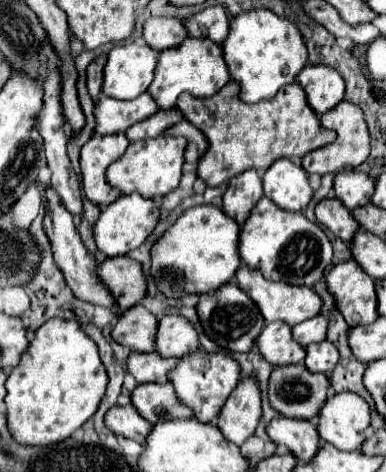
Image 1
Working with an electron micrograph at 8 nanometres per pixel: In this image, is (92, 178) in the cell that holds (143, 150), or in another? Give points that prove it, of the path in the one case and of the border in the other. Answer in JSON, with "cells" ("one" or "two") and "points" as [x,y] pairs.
{"cells":"two","points":[[121,195],[121,191],[118,188],[111,186],[107,182],[106,171],[115,160],[123,156],[130,142]]}

